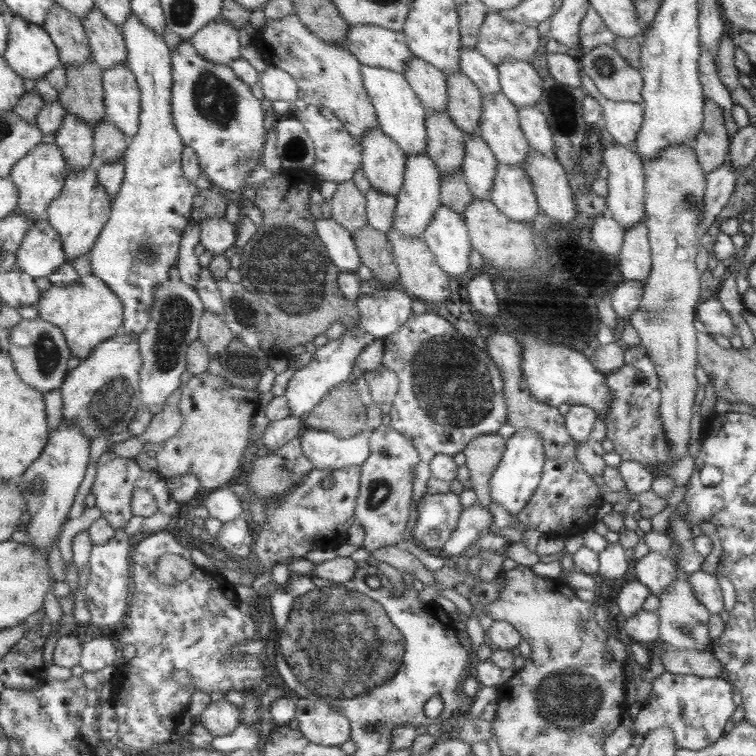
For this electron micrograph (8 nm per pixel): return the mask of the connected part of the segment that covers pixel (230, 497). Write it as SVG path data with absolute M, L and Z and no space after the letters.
M229 486L206 491L204 506L207 508L209 516L220 520L222 523L246 516L243 510L247 507L243 499L237 496Z

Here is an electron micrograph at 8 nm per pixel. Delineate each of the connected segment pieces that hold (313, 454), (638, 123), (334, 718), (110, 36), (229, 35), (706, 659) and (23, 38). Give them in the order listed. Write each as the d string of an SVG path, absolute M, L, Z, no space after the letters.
M306 427L301 441L305 456L315 468L361 467L370 458L370 438L366 431L351 438L342 438L333 432Z
M603 97L604 116L601 128L621 146L631 146L642 126L642 105L633 102L615 102Z
M300 696L296 718L300 731L315 744L341 746L351 740L352 726L347 716L323 701Z
M93 7L82 23L90 40L92 58L103 70L127 63L128 50L122 29L99 7Z
M225 18L214 20L207 24L201 31L197 32L193 38L189 39L195 48L208 61L215 64L230 65L234 60L241 59L241 40L239 40L239 31Z
M667 647L658 659L665 672L677 675L694 675L705 678L721 676L721 665L709 651L694 649L676 650Z
M14 16L4 57L19 76L36 81L63 66L58 46L40 24Z

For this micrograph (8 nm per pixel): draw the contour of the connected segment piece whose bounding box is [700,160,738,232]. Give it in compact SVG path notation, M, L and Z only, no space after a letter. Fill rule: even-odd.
M727 160L723 165L705 175L705 200L701 216L701 232L706 230L725 206L734 189L738 171L733 169Z

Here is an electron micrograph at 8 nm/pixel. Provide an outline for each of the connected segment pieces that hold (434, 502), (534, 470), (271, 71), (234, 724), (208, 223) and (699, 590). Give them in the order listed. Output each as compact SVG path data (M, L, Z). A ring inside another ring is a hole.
M427 493L417 502L418 523L412 536L423 549L445 554L444 546L450 542L458 530L458 522L463 512L459 495L446 493Z
M533 429L515 430L514 435L507 440L507 449L492 476L492 502L500 504L512 516L517 516L528 505L542 481L547 456L541 437Z
M270 61L260 75L260 83L264 96L269 101L284 100L292 104L300 97L298 82L293 75L278 65L270 64Z
M224 698L219 702L212 702L200 717L202 725L208 728L215 738L231 734L241 725L242 719L243 708L237 708Z
M205 218L199 221L201 226L200 242L213 257L229 255L237 250L235 241L238 230L236 224L229 224L223 218Z
M701 570L687 577L693 596L705 607L708 614L718 614L723 610L721 590L713 574Z

